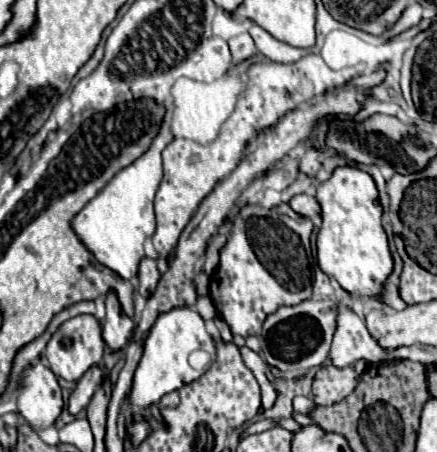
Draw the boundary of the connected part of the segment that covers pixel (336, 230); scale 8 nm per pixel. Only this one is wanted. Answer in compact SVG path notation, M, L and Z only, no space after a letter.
M337 168L327 182L317 186L315 198L323 210L323 224L317 234L319 268L351 296L381 300L385 280L393 272L393 256L383 230L383 209L373 178L359 168Z

